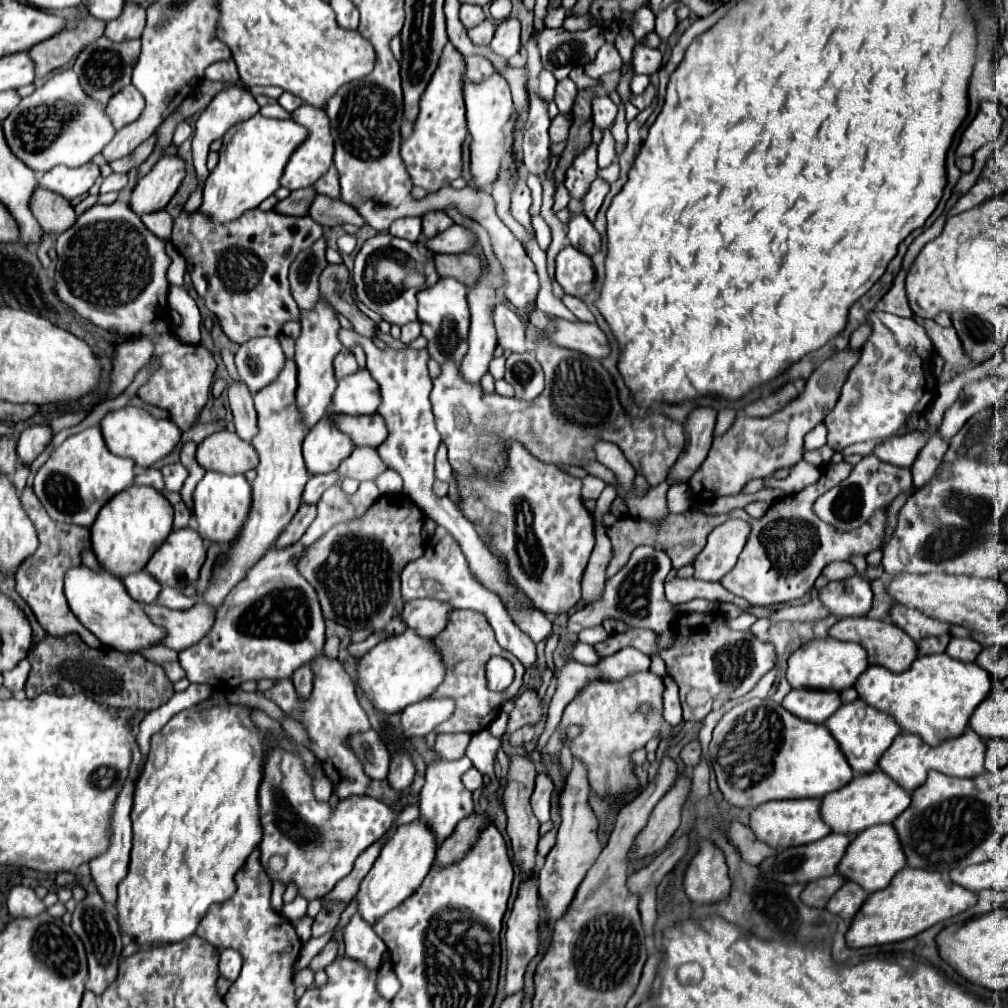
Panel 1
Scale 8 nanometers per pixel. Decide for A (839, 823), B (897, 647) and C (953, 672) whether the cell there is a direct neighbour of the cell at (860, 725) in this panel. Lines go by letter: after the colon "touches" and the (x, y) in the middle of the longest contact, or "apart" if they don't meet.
A: touches (866, 773)
B: apart
C: touches (882, 711)

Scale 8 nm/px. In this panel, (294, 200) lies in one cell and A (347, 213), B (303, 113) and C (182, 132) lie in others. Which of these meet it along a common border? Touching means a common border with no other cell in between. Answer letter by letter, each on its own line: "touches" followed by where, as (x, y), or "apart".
A: touches (311, 204)
B: touches (302, 187)
C: apart

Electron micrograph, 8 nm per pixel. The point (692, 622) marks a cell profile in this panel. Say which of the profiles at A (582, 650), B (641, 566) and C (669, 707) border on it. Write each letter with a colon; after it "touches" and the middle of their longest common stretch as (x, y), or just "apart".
A: touches (596, 653)
B: touches (644, 628)
C: touches (678, 695)

